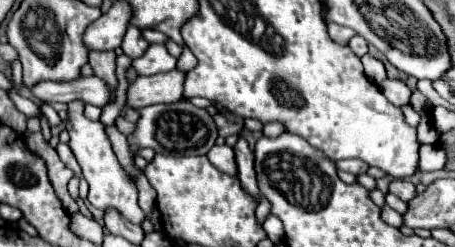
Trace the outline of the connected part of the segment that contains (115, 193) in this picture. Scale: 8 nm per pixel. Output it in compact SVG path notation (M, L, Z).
M73 101L69 103L69 121L67 121L67 131L69 131L69 147L73 151L73 155L77 157L81 169L83 169L83 177L87 179L89 183L89 203L93 207L99 207L99 209L107 209L107 207L113 207L117 209L119 213L123 213L131 223L135 225L141 225L143 219L145 219L145 213L143 209L139 207L137 203L137 187L135 183L125 175L123 167L119 165L113 149L111 149L111 143L109 143L109 137L105 135L105 127L101 121L89 121L85 115L83 115L83 107L85 103L81 101Z

